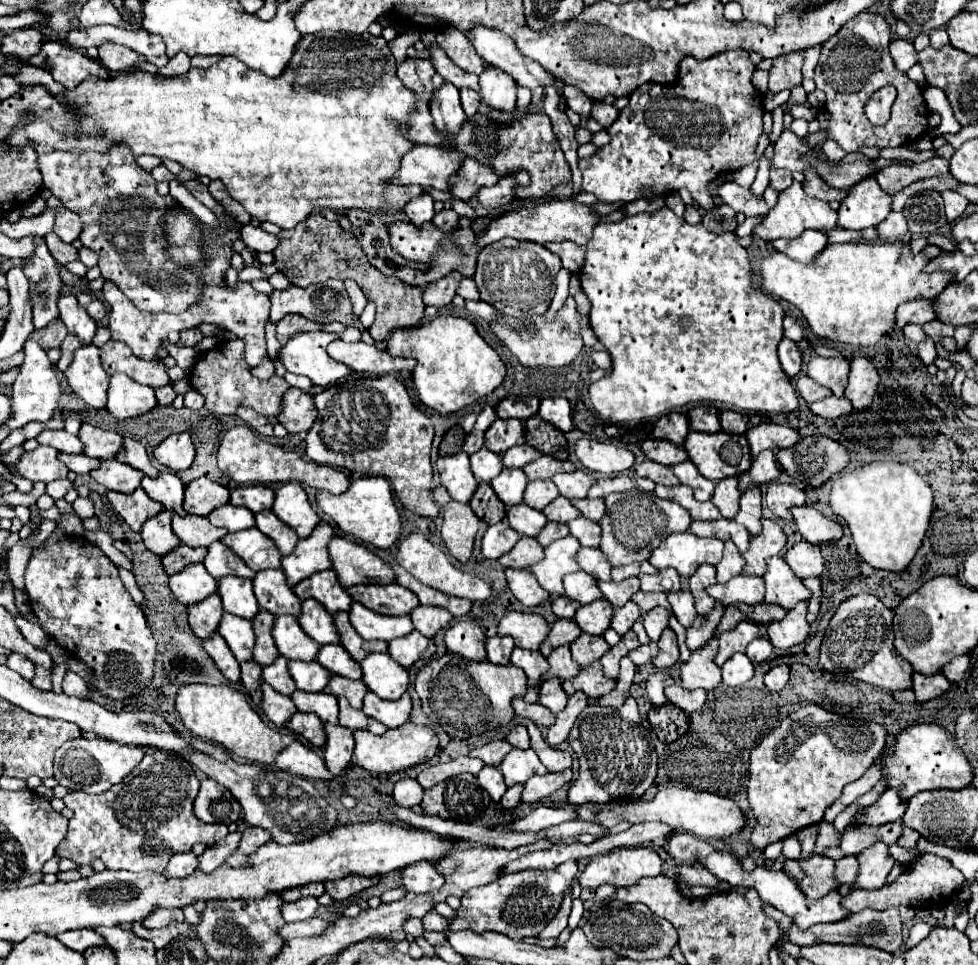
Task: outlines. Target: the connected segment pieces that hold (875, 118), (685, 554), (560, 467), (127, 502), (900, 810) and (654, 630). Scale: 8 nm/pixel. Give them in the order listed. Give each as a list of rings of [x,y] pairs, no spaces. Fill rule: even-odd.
[[[882,87],[870,95],[866,103],[866,117],[872,125],[884,125],[890,119],[890,107],[896,99],[894,87]]]
[[[690,531],[668,535],[660,547],[650,555],[654,567],[674,567],[682,577],[694,575],[696,567],[708,563],[718,565],[722,559],[724,543],[718,539],[702,539]]]
[[[542,455],[540,459],[528,463],[522,467],[522,471],[526,473],[526,477],[530,481],[534,479],[552,479],[556,473],[572,473],[576,467],[572,465],[572,461],[558,461],[550,455]]]
[[[138,487],[130,495],[124,495],[118,491],[108,491],[108,499],[110,499],[112,507],[122,515],[122,519],[134,531],[140,531],[144,521],[148,521],[152,515],[158,515],[160,511],[164,511],[164,507],[160,503],[156,503],[154,499],[150,499],[142,487]]]
[[[900,789],[884,791],[884,795],[882,795],[874,805],[866,807],[864,813],[860,813],[860,815],[854,819],[854,823],[850,823],[848,827],[852,827],[852,825],[884,825],[884,823],[892,823],[892,821],[896,821],[896,819],[900,819],[900,817],[904,815],[906,807],[908,807],[906,801],[900,799]]]
[[[656,607],[648,613],[648,617],[644,619],[644,627],[646,627],[646,633],[652,641],[660,639],[662,631],[668,627],[668,619],[670,619],[670,611],[664,607]]]

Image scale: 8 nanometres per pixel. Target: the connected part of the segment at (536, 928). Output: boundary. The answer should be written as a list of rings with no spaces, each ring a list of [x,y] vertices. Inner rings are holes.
[[[566,861],[556,869],[540,871],[528,869],[512,875],[498,877],[496,883],[474,887],[462,897],[462,905],[454,917],[448,919],[450,929],[472,929],[476,933],[496,931],[510,939],[522,941],[524,937],[538,937],[538,933],[554,919],[570,883],[578,873],[576,861]]]

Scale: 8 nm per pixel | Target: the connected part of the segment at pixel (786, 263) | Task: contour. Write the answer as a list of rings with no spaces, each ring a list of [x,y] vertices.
[[[876,241],[872,243],[840,243],[840,245],[828,245],[826,251],[822,251],[814,263],[800,263],[794,259],[788,259],[784,253],[774,251],[762,261],[762,279],[764,289],[776,297],[782,297],[784,301],[796,305],[810,329],[824,339],[840,341],[848,345],[876,345],[882,335],[892,331],[894,325],[894,311],[900,303],[914,301],[914,299],[934,299],[948,283],[954,281],[952,271],[934,271],[926,273],[924,267],[930,263],[930,259],[920,253],[912,253],[910,245],[904,241]]]

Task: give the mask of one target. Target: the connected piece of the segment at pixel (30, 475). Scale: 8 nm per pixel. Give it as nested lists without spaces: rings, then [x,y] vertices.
[[[38,445],[34,451],[24,451],[20,461],[16,463],[16,471],[32,483],[50,483],[68,477],[68,467],[60,463],[58,451],[46,445]]]

